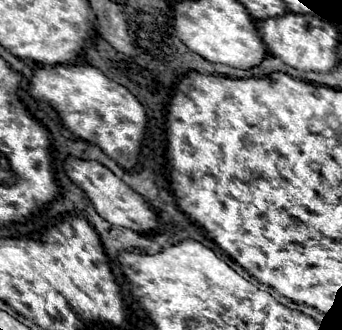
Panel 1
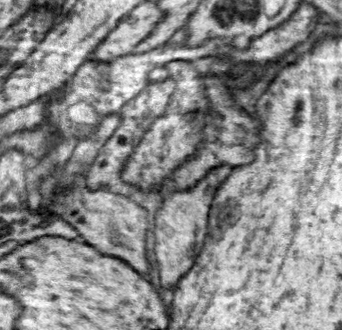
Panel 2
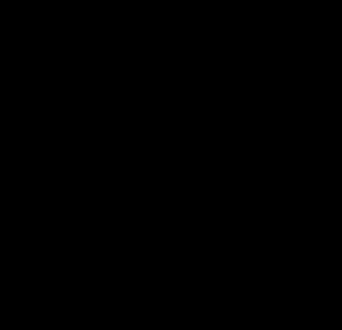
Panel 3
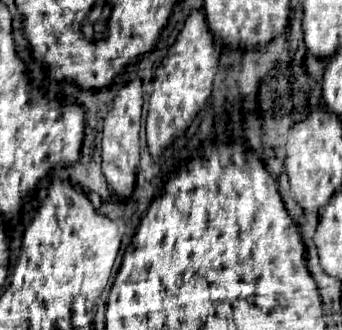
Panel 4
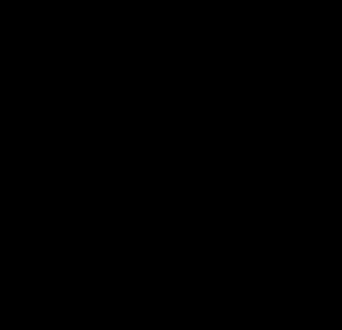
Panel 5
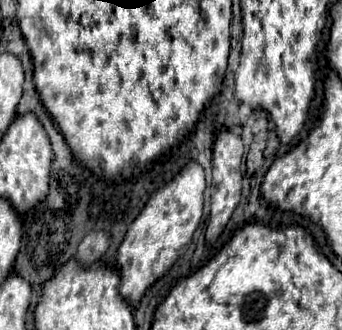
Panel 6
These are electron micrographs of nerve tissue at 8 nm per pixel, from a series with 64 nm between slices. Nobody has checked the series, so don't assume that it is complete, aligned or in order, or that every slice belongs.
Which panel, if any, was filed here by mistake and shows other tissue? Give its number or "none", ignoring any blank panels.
2

